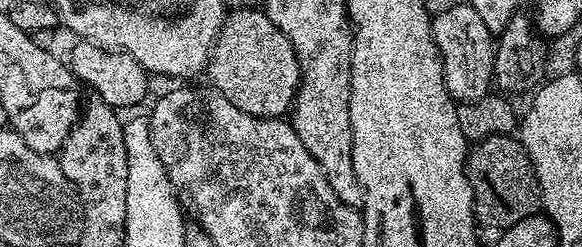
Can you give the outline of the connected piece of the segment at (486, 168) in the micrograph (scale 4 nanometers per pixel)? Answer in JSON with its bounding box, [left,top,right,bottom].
[465,136,540,231]

